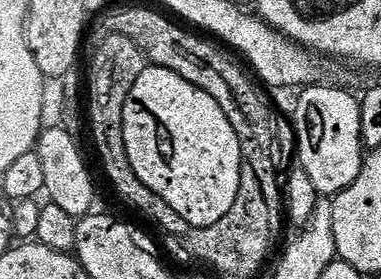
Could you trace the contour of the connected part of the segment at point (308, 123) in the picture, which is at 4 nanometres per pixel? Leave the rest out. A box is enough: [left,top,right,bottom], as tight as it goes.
[295,85,365,197]

